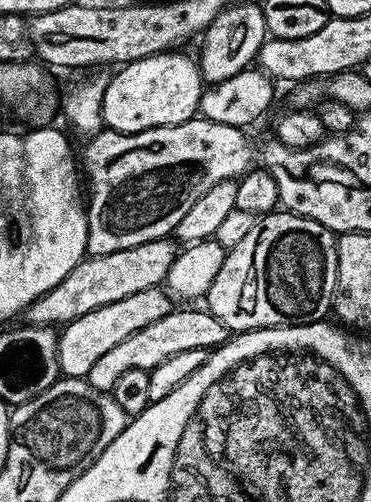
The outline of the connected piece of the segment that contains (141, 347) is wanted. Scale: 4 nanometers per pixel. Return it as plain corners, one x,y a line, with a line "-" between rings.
197,306
178,308
181,308
178,312
177,309
171,310
163,318
159,318
159,322
151,322
151,326
143,326
143,330
123,338
119,346
111,346
111,350
107,350
107,354
103,354
103,358
98,358
95,366
91,366
87,377
89,384
98,388
100,392
109,392
115,386
115,382
119,382
121,375
127,374
127,370
148,370
171,358
171,354
196,348
212,350
229,339
230,329
207,310
201,309
200,312

